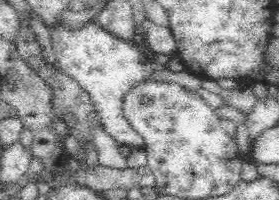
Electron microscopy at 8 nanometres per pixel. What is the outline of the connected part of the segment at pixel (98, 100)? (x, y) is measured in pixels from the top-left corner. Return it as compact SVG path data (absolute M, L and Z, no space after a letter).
M92 22L83 30L70 32L65 29L50 31L52 50L56 56L56 66L68 75L90 97L99 123L105 131L120 144L130 150L144 149L144 139L132 128L124 114L124 97L136 86L152 79L154 71L165 70L166 64L157 60L144 63L140 60L140 50L134 43L124 42L113 34L100 29Z

